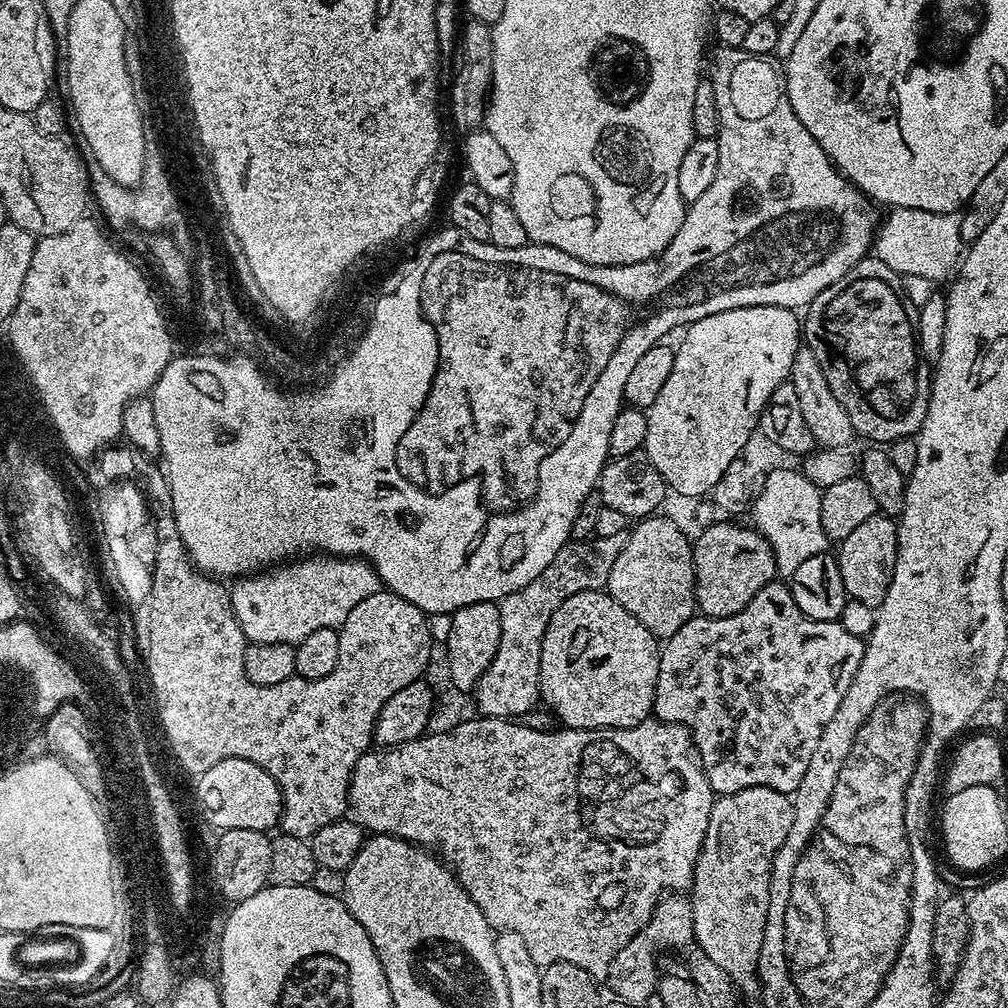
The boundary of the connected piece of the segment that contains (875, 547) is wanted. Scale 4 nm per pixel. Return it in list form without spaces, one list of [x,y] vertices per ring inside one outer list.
[[[877,514],[866,518],[846,539],[839,541],[840,552],[835,553],[842,574],[842,586],[848,599],[863,602],[871,608],[879,608],[890,590],[894,578],[894,566],[898,558],[897,521],[891,516]]]

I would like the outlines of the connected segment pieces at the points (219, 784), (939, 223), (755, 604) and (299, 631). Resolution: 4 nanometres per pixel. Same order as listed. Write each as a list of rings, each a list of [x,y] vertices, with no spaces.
[[[226,758],[218,766],[210,766],[195,781],[196,800],[204,811],[204,816],[216,830],[237,828],[238,830],[258,830],[271,833],[284,813],[284,799],[280,787],[254,762],[242,758]]]
[[[893,208],[887,214],[874,237],[874,255],[900,277],[918,274],[918,278],[930,278],[933,282],[947,281],[961,263],[965,247],[960,233],[961,213]]]
[[[773,582],[762,586],[754,598],[738,614],[718,618],[703,614],[693,615],[672,636],[663,641],[660,649],[660,665],[658,666],[658,686],[656,697],[652,703],[655,719],[664,720],[667,724],[681,724],[692,736],[695,755],[698,757],[700,767],[703,768],[706,778],[710,782],[716,796],[729,796],[738,794],[738,790],[746,790],[756,786],[766,786],[770,790],[795,794],[802,778],[806,778],[806,766],[810,766],[810,758],[814,758],[814,750],[818,750],[818,742],[834,714],[838,714],[838,706],[842,706],[842,698],[846,698],[846,690],[854,682],[858,674],[858,666],[862,666],[865,641],[861,637],[850,634],[839,622],[835,620],[815,620],[802,610],[798,610],[798,602],[794,602],[792,589],[787,583]]]
[[[331,554],[309,556],[309,560],[296,558],[283,566],[249,574],[231,585],[232,613],[248,644],[295,646],[306,634],[314,634],[314,630],[339,629],[362,598],[381,591],[379,574],[363,559]]]

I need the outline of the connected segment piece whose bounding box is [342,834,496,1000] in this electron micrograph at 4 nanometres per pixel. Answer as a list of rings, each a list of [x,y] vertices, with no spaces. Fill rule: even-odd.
[[[369,835],[343,875],[343,902],[362,930],[366,930],[386,974],[386,982],[389,984],[392,980],[388,956],[396,956],[396,960],[404,964],[400,976],[420,980],[420,1000],[432,996],[430,976],[436,980],[436,976],[444,974],[444,978],[438,978],[438,984],[448,984],[450,988],[454,958],[468,954],[482,958],[482,948],[496,946],[494,929],[486,914],[478,910],[470,894],[460,887],[452,869],[419,844],[409,844],[396,836]],[[440,928],[448,928],[448,936],[452,936],[448,944],[436,936]]]

